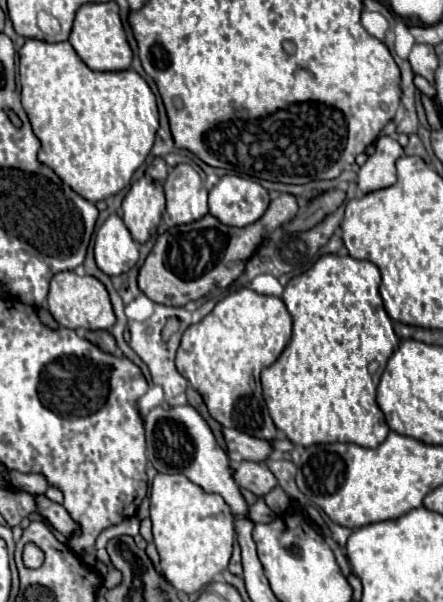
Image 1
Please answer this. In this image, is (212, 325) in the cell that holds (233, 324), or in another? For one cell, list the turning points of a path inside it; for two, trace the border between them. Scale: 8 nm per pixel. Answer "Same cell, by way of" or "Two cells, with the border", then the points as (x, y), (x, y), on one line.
Same cell, by way of (234, 333)

